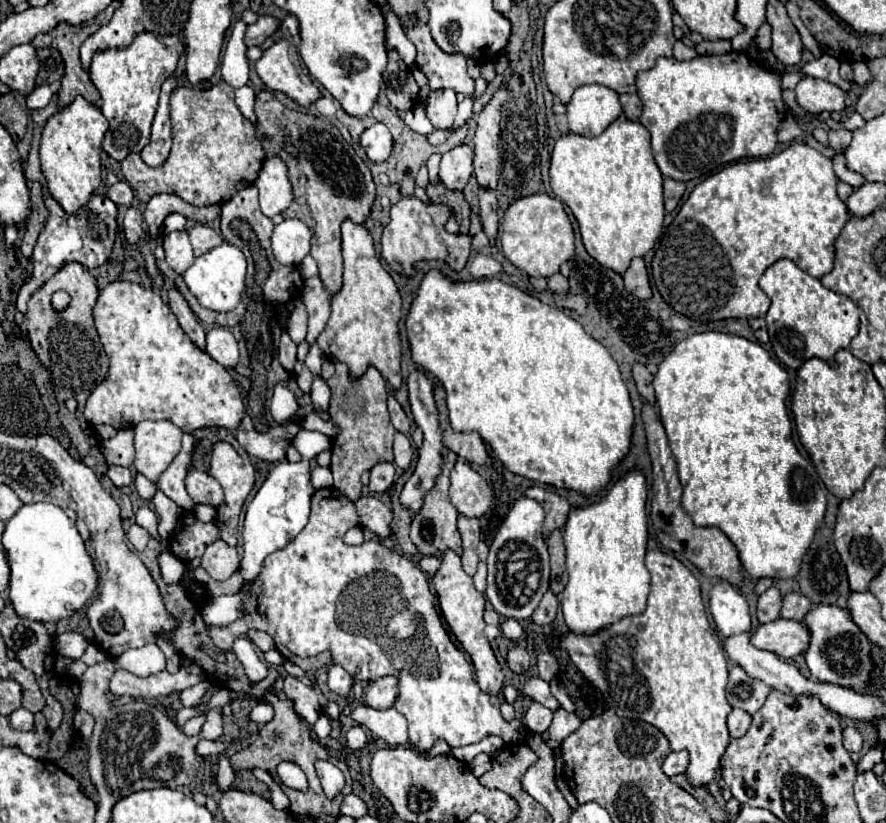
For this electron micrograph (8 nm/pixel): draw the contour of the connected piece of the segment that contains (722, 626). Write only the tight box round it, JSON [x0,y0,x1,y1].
[710,581,750,637]

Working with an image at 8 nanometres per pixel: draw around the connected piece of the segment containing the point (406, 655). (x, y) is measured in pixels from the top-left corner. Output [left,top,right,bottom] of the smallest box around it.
[210,487,526,749]

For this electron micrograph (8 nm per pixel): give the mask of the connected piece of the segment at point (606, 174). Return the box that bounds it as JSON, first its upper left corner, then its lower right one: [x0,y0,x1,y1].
[550,117,664,275]

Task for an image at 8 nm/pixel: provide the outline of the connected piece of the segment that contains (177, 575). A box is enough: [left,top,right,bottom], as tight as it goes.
[160,551,186,583]

